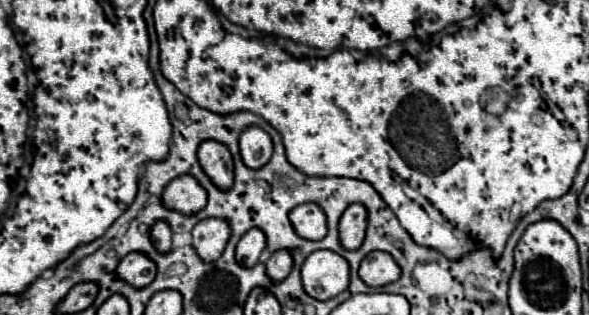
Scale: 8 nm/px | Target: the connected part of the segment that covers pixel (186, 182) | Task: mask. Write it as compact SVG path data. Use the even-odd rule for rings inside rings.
M180 175L172 179L162 193L164 205L180 213L196 213L204 209L206 199L208 199L206 189L192 175Z

